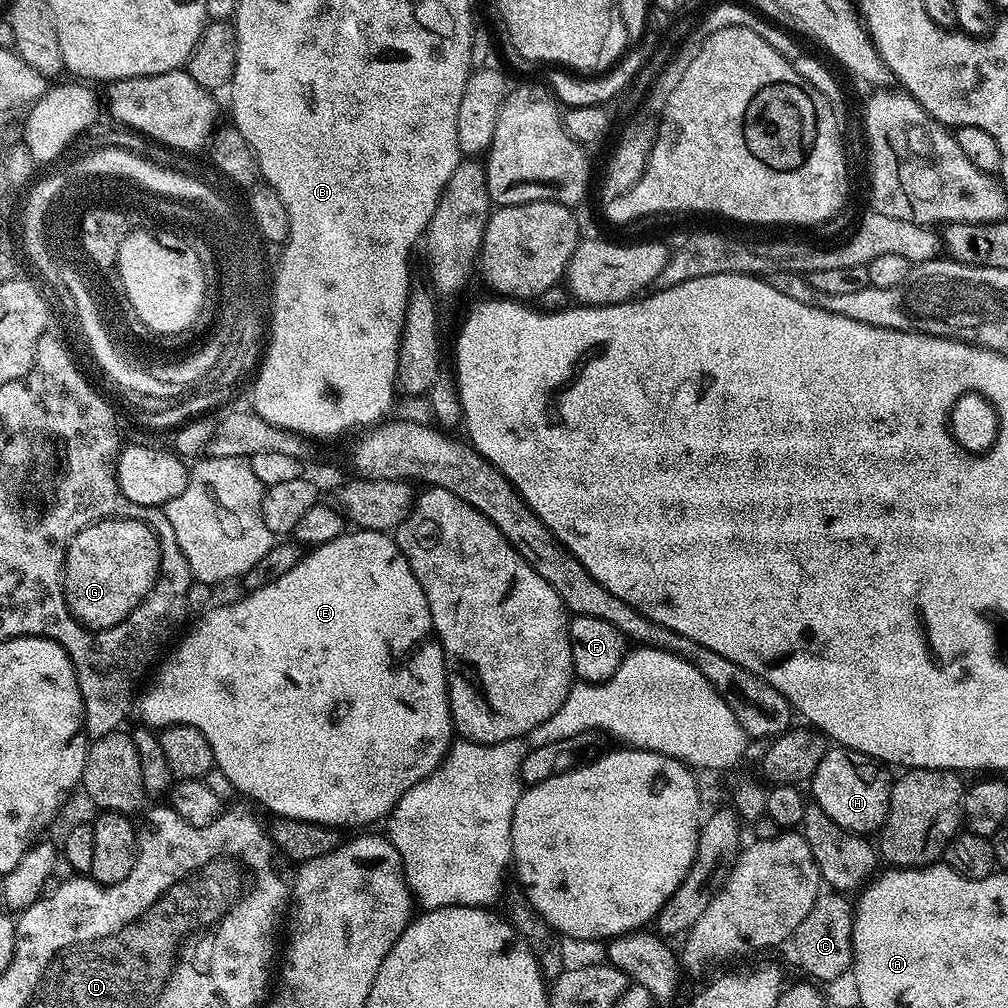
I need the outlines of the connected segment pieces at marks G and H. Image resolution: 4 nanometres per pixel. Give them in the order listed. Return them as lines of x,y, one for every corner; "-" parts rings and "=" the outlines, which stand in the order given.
106,519
82,529
71,540
64,563
64,592
79,622
93,630
113,628
149,597
159,580
160,544
148,524
134,519
=
832,746
822,762
818,762
818,770
812,775
811,799
838,826
844,827
848,832
876,834
883,828
884,819
888,817
893,783
893,777
883,763
861,752

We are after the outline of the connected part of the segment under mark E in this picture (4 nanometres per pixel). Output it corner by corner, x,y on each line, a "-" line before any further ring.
348,530
345,531
344,535
326,542
322,546
311,549
307,554
301,555
297,565
288,570
282,577
278,577
277,580
270,582
269,585
262,586
261,589
254,589
242,596
244,597
241,600
236,600
233,604
224,604
221,608
218,608
218,606
210,607
207,612
196,620
196,628
189,630
188,637
177,646
176,652
169,654
168,664
162,665
163,663
161,663
159,665
159,668
161,668
160,673
156,676
156,681
148,689
146,689
147,687
143,689
142,695
138,700
138,712
140,708
140,716
144,719
141,721
153,730
167,728
169,724
189,724
198,730
202,730
202,734
206,734
206,742
210,742
210,750
216,759
215,767
218,769
218,772
220,768
221,774
242,795
249,796
252,800
257,800
262,807
276,812
272,814
275,814
277,817
289,816
295,820
309,820
315,824
331,824
333,826
341,826
340,824
372,824
375,820
380,819
380,821
383,821
391,813
392,808
397,802
400,801
402,794
406,794
406,790
414,787
419,780
425,780
440,765
444,757
448,755
449,747
454,740
452,711
448,705
448,670
444,667
444,651
440,649
440,641
434,638
430,610
426,606
426,594
422,590
418,578
414,578
414,570
410,570
410,562
406,562
402,550
389,533

